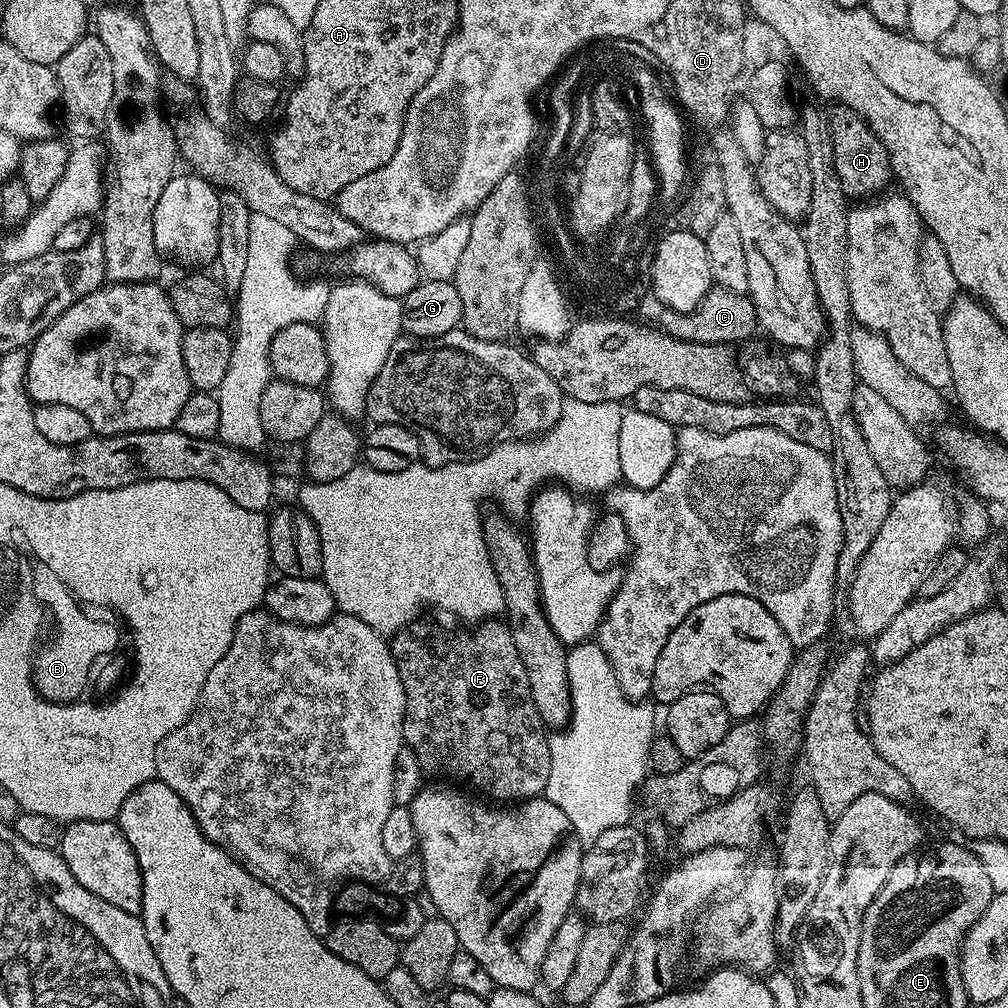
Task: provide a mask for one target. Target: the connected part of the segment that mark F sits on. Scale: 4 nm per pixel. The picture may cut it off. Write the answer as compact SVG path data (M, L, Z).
M493 618L483 621L479 625L480 628L477 632L446 632L440 634L438 632L412 632L413 630L405 630L403 632L395 633L391 637L390 647L392 650L392 657L394 662L398 666L398 678L402 678L402 690L406 694L406 710L404 711L404 742L406 747L412 751L418 758L418 762L424 767L425 773L431 774L432 772L436 776L445 776L448 780L457 780L460 784L469 784L472 788L477 788L480 792L485 792L488 796L493 796L493 801L496 802L523 802L525 800L535 800L544 796L546 790L546 782L550 782L550 746L548 745L548 736L546 735L546 725L540 721L540 716L536 712L536 707L532 701L532 695L530 694L530 682L526 678L526 666L522 666L522 658L518 654L518 646L514 646L514 638L510 634L507 623L501 622L499 619Z

